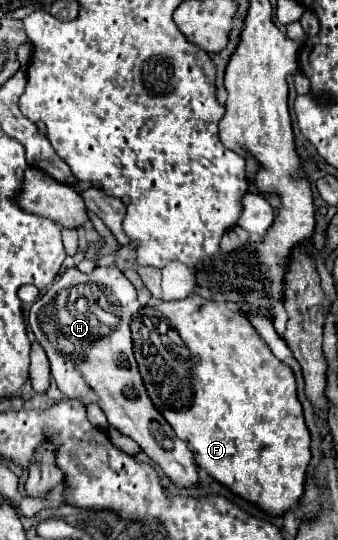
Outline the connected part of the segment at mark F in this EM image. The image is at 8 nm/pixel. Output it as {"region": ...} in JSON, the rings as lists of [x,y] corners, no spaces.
{"region":[[[195,293],[195,295],[191,295],[183,301],[161,303],[159,307],[143,307],[131,323],[131,333],[133,333],[135,359],[139,363],[139,371],[141,371],[143,383],[147,387],[147,393],[149,393],[151,401],[155,403],[155,407],[159,409],[159,413],[173,427],[175,435],[189,445],[189,449],[193,451],[195,463],[201,469],[205,469],[215,481],[219,481],[221,485],[231,489],[235,495],[239,495],[241,499],[245,499],[249,503],[255,503],[261,511],[265,511],[273,517],[293,511],[299,505],[299,501],[305,493],[305,477],[307,477],[307,467],[309,467],[309,461],[311,461],[311,449],[309,449],[311,435],[309,435],[309,429],[307,429],[305,419],[303,419],[301,403],[297,399],[297,387],[295,387],[293,371],[271,353],[271,349],[265,345],[265,341],[257,335],[257,331],[249,323],[249,319],[237,315],[233,311],[233,307],[225,301],[221,301],[221,303],[219,301],[207,301],[207,299],[203,299]]]}

